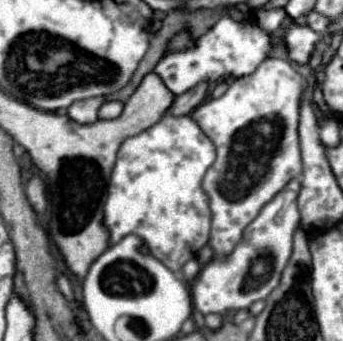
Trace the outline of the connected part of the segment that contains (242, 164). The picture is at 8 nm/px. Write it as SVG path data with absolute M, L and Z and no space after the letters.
M264 59L252 75L236 79L222 97L208 99L192 111L190 117L216 147L216 161L202 181L212 211L208 245L214 257L228 257L264 203L302 173L298 109L304 89L306 79L288 61Z

